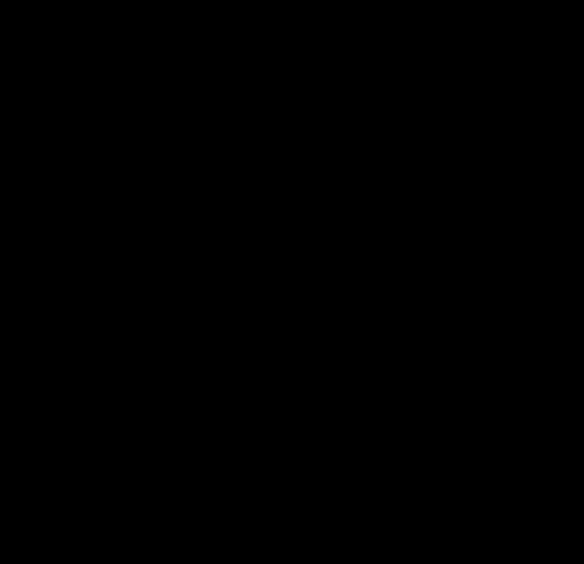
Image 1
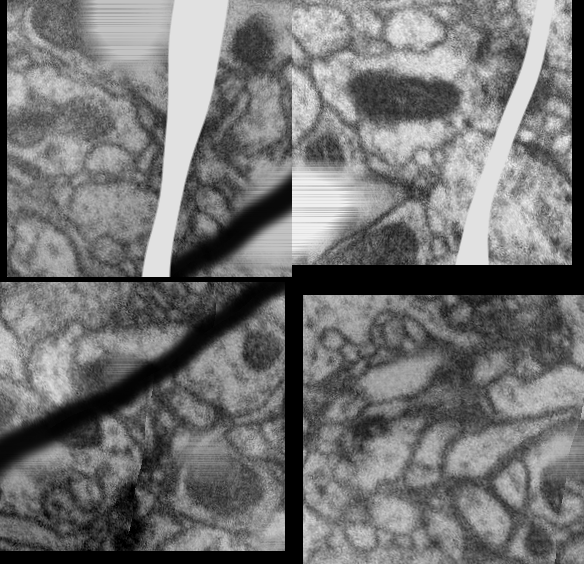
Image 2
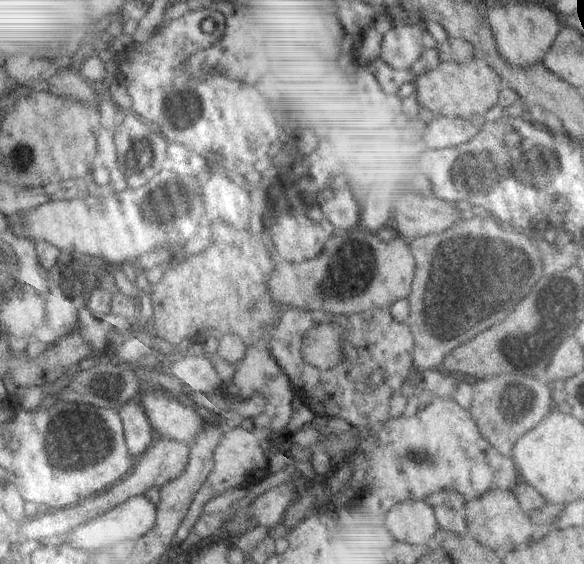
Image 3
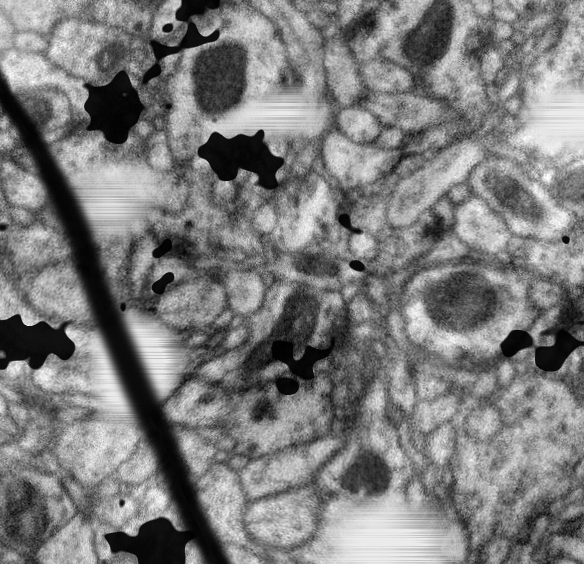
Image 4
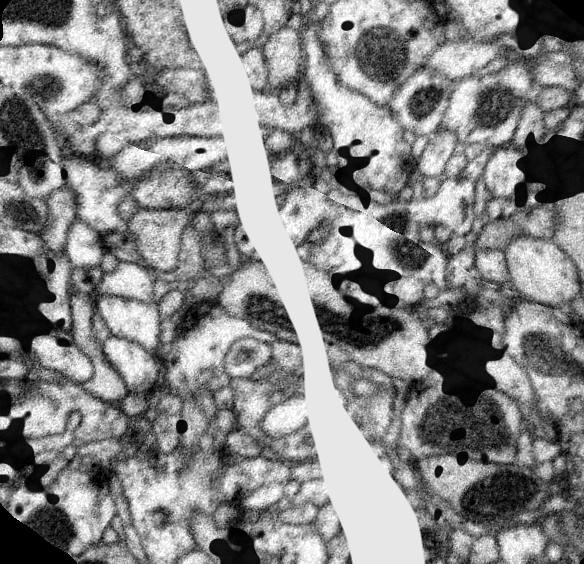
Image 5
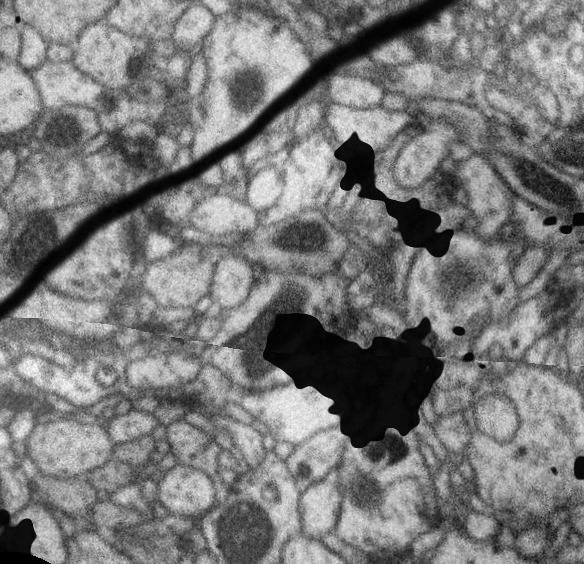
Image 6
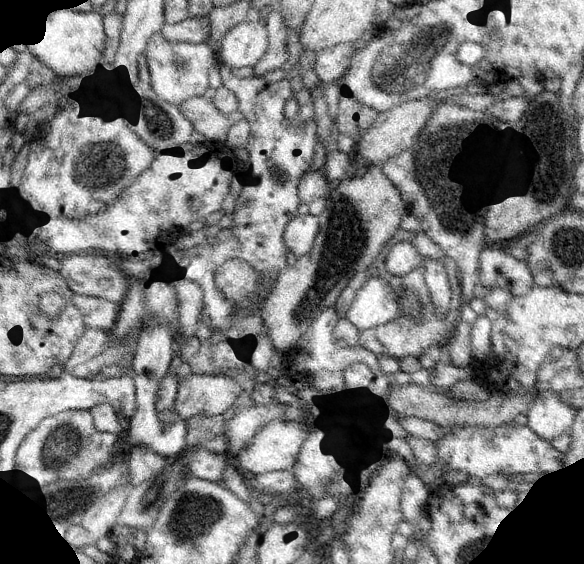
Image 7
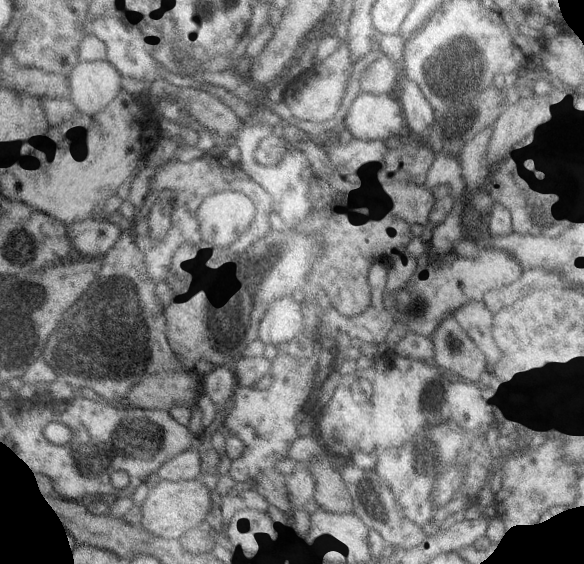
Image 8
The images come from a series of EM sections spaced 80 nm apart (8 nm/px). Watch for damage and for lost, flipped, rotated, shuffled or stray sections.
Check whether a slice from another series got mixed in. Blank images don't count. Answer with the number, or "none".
none

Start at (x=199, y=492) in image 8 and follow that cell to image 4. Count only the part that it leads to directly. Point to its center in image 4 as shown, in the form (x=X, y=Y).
(x=94, y=452)

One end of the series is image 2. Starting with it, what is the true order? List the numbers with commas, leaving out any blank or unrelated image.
2, 3, 8, 7, 5, 6, 4

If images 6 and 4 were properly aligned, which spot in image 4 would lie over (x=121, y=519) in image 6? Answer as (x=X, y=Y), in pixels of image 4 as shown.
(x=141, y=512)

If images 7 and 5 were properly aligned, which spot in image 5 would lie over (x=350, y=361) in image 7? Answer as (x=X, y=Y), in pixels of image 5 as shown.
(x=217, y=366)

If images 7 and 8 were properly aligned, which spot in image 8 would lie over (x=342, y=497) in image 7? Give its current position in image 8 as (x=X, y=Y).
(x=325, y=48)

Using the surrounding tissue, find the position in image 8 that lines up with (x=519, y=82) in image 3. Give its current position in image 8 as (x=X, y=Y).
(x=131, y=531)

